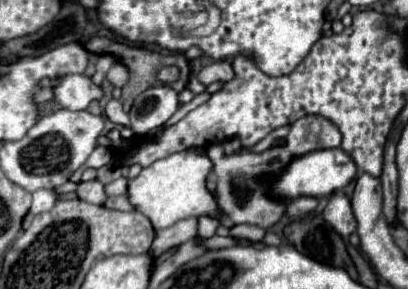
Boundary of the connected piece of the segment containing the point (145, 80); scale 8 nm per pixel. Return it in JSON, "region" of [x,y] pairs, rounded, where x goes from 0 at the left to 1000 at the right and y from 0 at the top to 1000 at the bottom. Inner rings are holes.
{"region":[[[223,128],[223,135],[213,135],[208,149],[203,149],[203,163],[218,176],[218,183],[267,183],[267,190],[277,190],[297,225],[306,225],[311,232],[311,246],[316,246],[316,280],[311,280],[311,294],[301,294],[301,322],[297,322],[297,356],[301,356],[301,377],[306,384],[316,384],[321,377],[321,363],[326,363],[326,349],[331,349],[331,336],[341,329],[341,322],[350,322],[355,308],[365,308],[365,301],[375,301],[375,294],[385,294],[385,246],[395,239],[395,232],[404,232],[404,225],[429,225],[429,232],[439,232],[439,273],[429,280],[429,287],[419,287],[419,301],[429,308],[429,315],[444,315],[453,294],[458,294],[458,266],[463,266],[463,218],[458,218],[458,204],[444,190],[444,183],[419,183],[419,190],[395,190],[395,183],[380,183],[380,176],[370,176],[370,170],[350,170],[350,163],[316,163],[316,156],[301,156],[301,149],[277,149],[272,135],[257,135],[257,128]]]}

